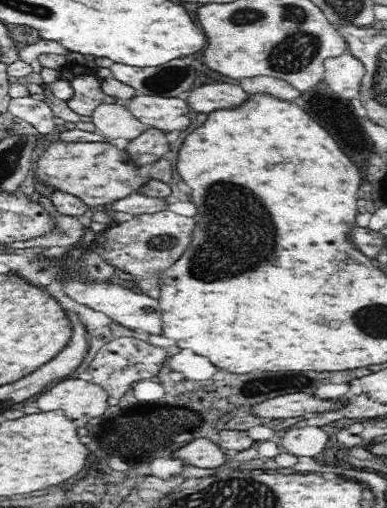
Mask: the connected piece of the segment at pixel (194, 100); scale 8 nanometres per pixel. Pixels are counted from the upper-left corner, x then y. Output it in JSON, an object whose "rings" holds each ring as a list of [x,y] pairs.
{"rings":[[[215,83],[192,88],[184,97],[193,111],[211,113],[217,108],[231,107],[231,103],[239,103],[239,99],[247,99],[247,94],[239,85]]]}

